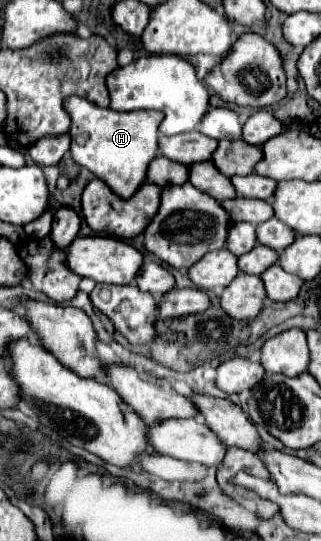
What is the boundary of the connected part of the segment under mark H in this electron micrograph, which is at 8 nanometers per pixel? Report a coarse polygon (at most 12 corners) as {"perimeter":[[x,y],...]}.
{"perimeter":[[70,95],[72,159],[128,199],[158,155],[160,111]]}

